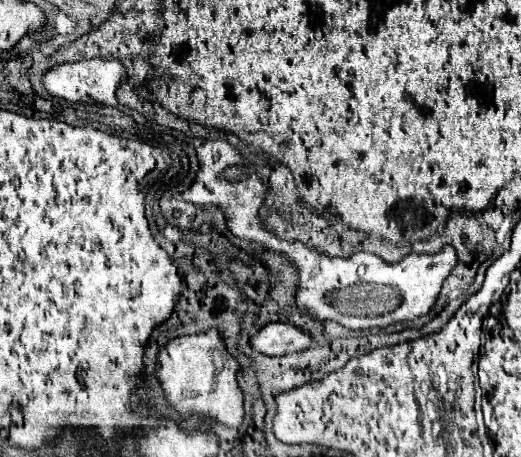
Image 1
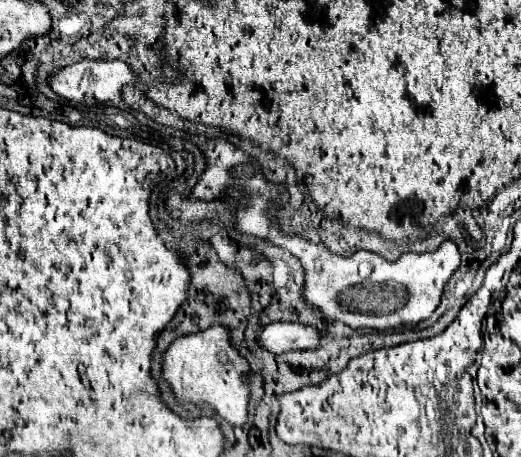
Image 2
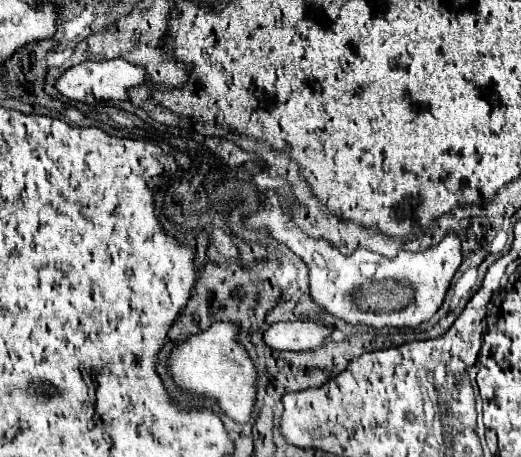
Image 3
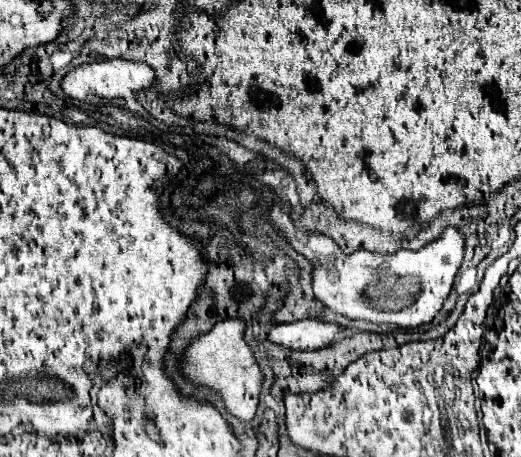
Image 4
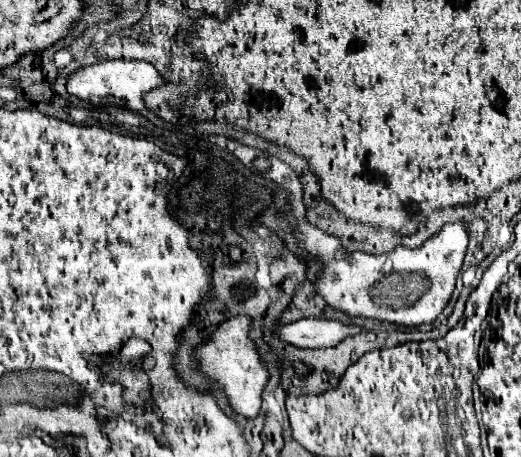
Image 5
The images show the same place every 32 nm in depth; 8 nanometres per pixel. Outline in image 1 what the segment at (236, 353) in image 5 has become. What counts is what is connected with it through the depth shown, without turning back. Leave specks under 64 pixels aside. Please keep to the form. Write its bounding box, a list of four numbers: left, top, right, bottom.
[156,328,244,426]

